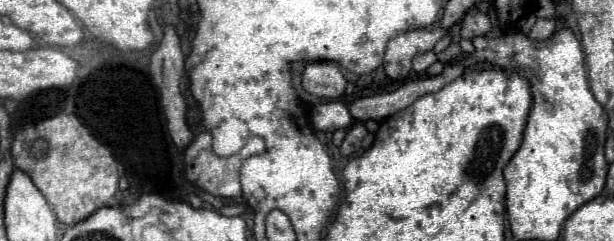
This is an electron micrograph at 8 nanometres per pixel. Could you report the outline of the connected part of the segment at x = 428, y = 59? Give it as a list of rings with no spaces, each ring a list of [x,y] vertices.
[[[426,52],[426,54],[418,54],[418,56],[412,60],[412,64],[414,64],[414,70],[416,70],[418,74],[424,74],[424,72],[428,70],[428,66],[434,64],[436,60],[438,60],[438,58],[436,58],[434,52]]]

